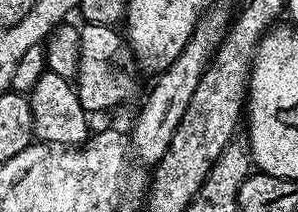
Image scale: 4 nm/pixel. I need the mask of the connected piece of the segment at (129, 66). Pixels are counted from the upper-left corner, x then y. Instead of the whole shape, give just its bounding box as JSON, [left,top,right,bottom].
[75,23,139,115]

